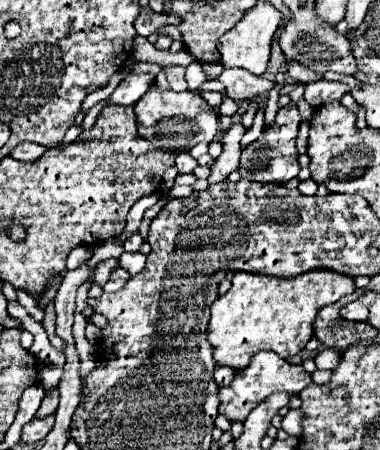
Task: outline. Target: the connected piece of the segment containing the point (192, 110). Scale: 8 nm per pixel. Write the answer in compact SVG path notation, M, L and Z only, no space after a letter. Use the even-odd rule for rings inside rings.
M157 83L135 103L135 117L137 117L137 131L143 139L151 141L159 149L171 151L189 151L193 145L207 139L211 143L219 131L219 115L207 105L207 101L193 91L163 91ZM187 139L187 143L179 143Z

